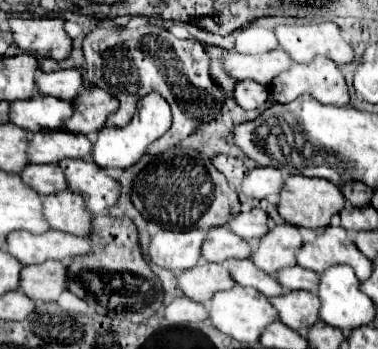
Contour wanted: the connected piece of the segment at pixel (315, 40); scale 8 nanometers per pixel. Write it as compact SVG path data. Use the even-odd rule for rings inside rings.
M335 23L279 25L275 33L281 49L297 63L311 63L315 55L325 55L335 63L353 61L353 47L341 37Z

